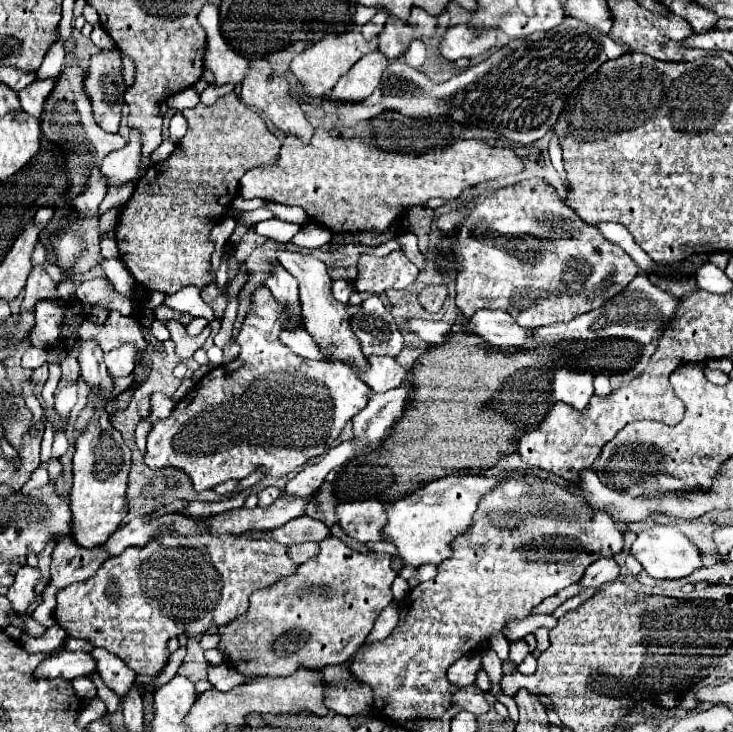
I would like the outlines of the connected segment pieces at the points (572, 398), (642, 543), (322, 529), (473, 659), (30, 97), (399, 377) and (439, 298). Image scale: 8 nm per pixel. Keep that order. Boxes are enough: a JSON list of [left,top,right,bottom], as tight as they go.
[[552,360,594,410],[630,526,704,580],[266,516,330,546],[448,652,482,686],[18,80,54,116],[356,356,408,392],[418,286,446,312]]

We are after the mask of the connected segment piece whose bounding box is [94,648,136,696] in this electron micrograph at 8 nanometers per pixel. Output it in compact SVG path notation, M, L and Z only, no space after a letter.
M94 648L94 656L98 656L98 674L106 682L110 690L114 690L118 696L124 696L134 686L136 674L132 668L128 668L118 656L106 652L104 648Z

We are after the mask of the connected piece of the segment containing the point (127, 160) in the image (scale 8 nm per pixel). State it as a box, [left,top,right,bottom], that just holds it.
[100,132,142,186]

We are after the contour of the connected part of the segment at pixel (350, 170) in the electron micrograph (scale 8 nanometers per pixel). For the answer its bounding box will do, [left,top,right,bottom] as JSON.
[240,128,524,236]

